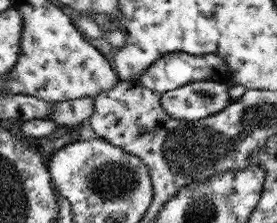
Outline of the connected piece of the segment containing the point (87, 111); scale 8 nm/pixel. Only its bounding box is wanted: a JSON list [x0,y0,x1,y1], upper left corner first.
[47,97,95,128]

